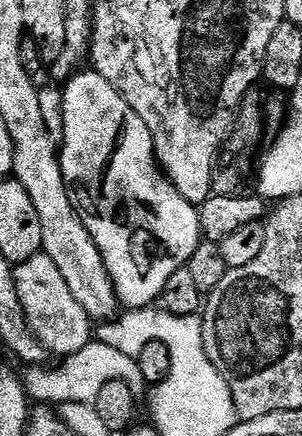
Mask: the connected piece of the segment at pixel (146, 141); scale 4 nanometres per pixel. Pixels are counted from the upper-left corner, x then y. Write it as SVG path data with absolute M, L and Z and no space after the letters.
M94 70L77 73L68 82L67 89L63 92L63 144L61 140L59 165L67 183L67 190L71 194L71 205L79 213L85 230L89 230L89 234L105 262L120 305L127 310L152 307L158 301L161 290L165 290L165 282L169 282L170 276L177 274L177 270L188 267L191 255L197 250L201 241L199 214L196 205L190 204L185 198L181 198L181 194L177 194L177 190L173 187L171 181L163 175L159 161L155 158L155 147L153 146L153 138L149 134L149 126L145 126L145 122L141 122L141 118L137 118L133 106L129 106L129 102L125 102L125 98L115 87L109 82L105 82L105 78L101 78L101 74Z

